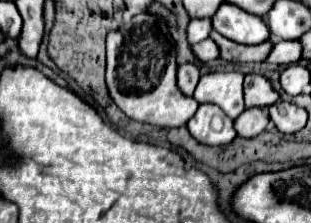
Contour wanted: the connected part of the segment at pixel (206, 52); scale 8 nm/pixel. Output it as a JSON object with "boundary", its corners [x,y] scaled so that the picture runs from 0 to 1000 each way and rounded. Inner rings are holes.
{"boundary":[[[659,175],[633,202],[614,202],[614,229],[621,229],[627,265],[646,274],[646,283],[666,283],[666,274],[685,274],[685,265],[704,256],[704,220],[678,175]]]}

